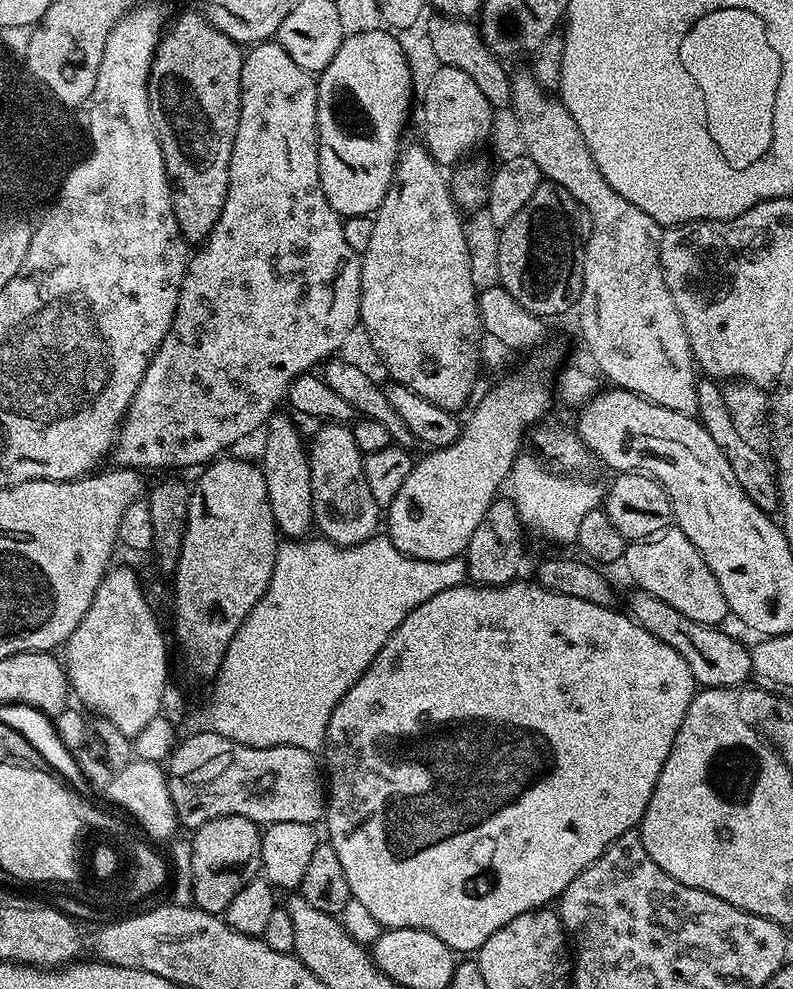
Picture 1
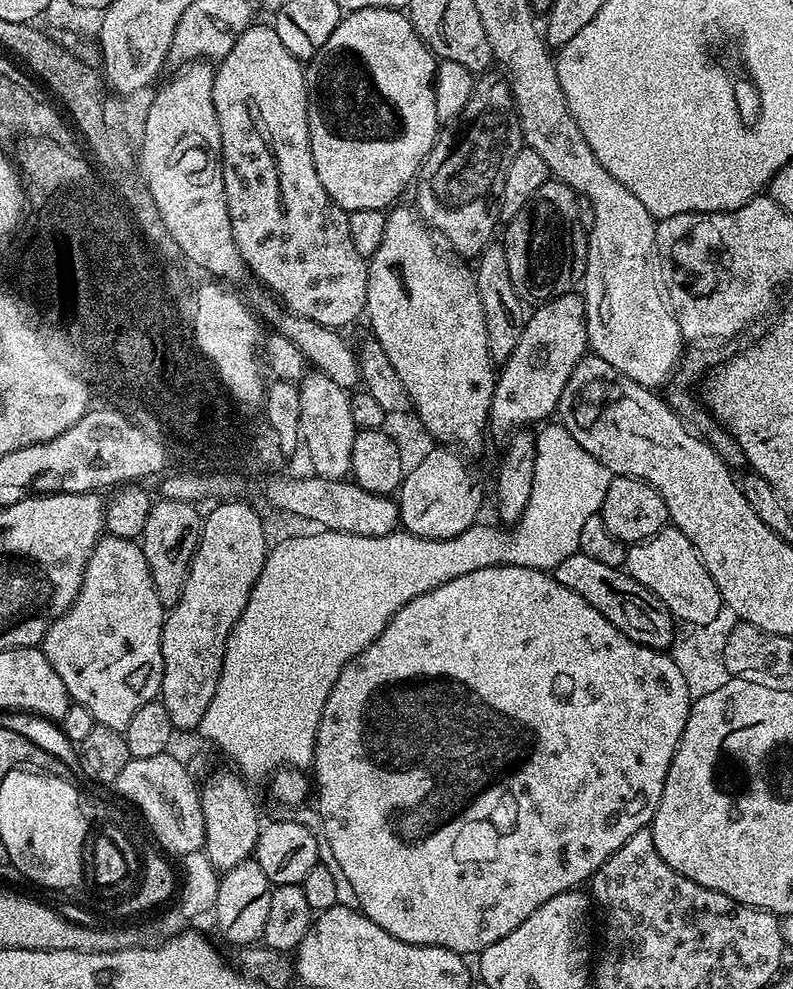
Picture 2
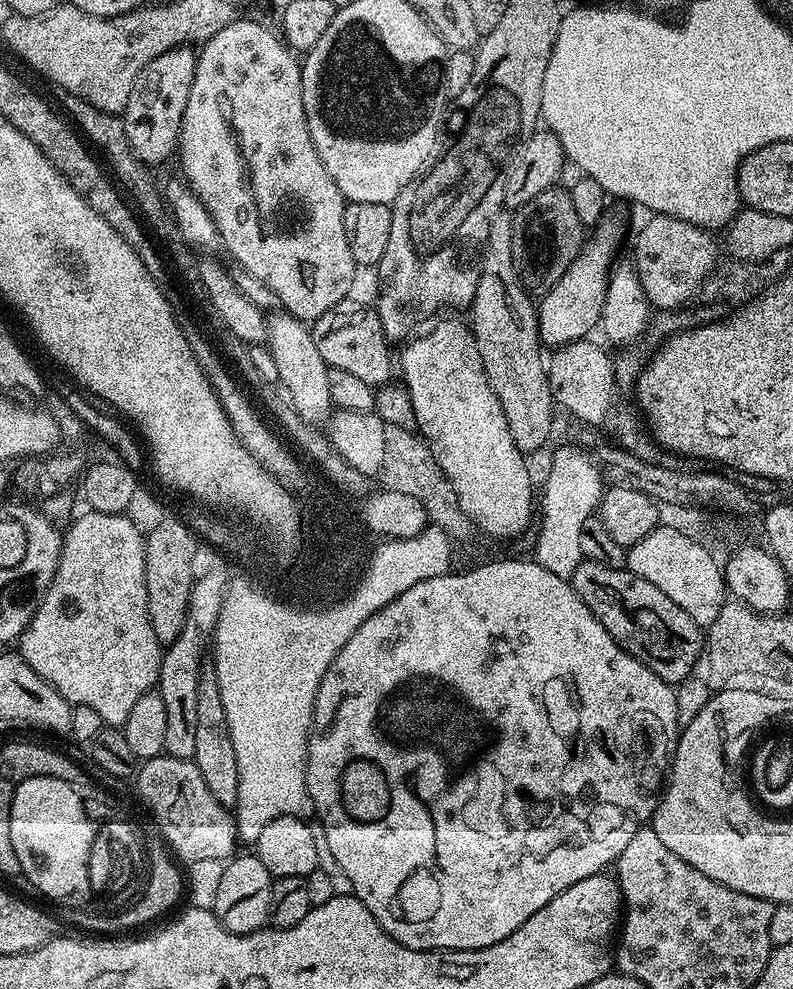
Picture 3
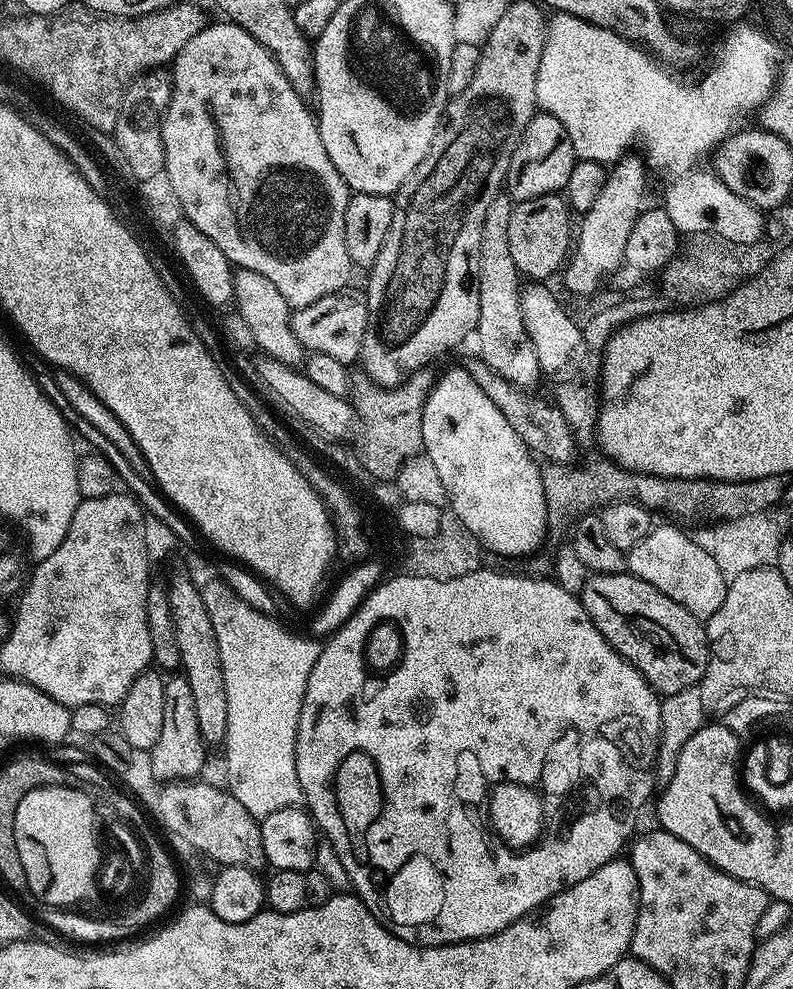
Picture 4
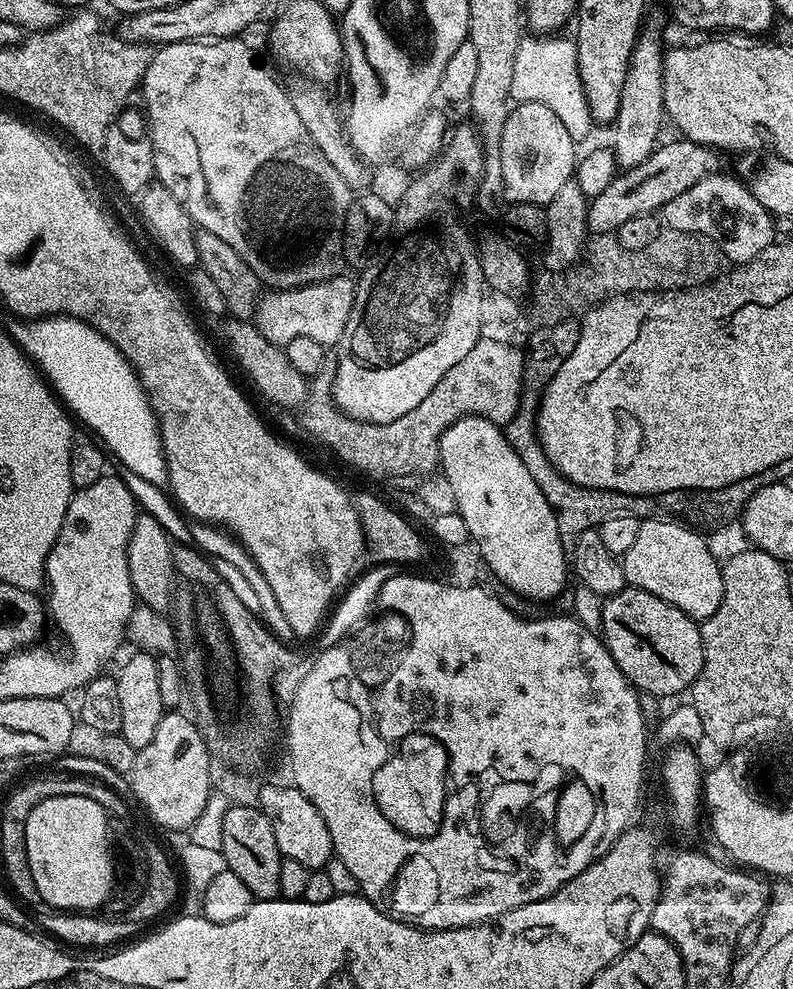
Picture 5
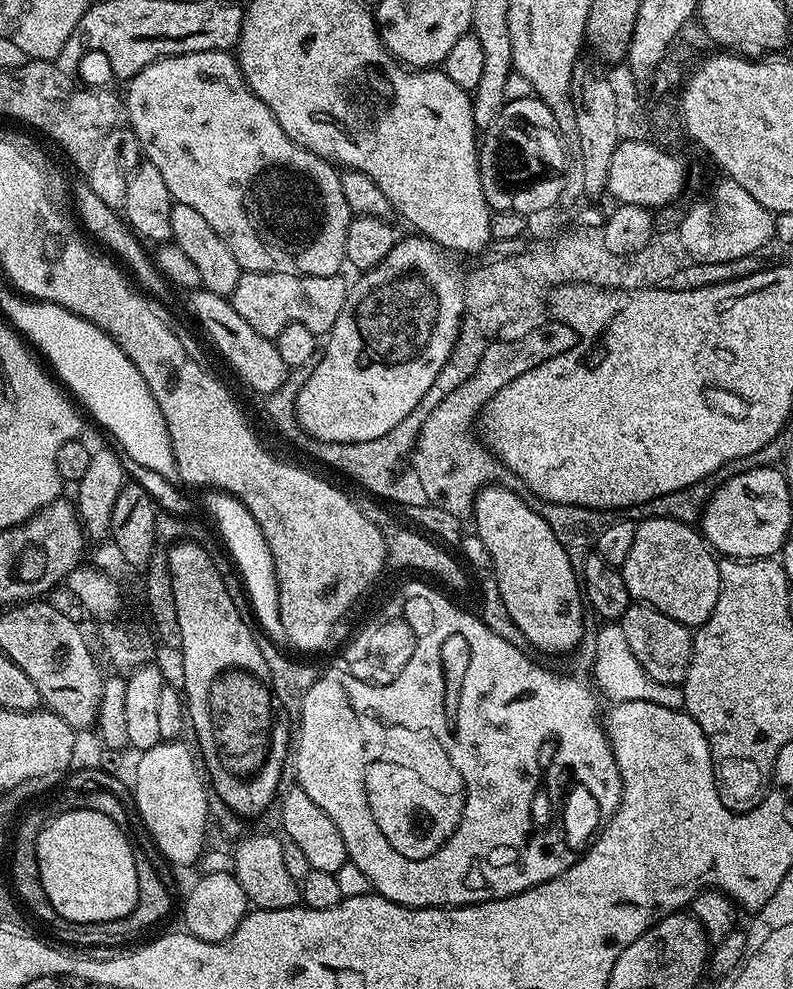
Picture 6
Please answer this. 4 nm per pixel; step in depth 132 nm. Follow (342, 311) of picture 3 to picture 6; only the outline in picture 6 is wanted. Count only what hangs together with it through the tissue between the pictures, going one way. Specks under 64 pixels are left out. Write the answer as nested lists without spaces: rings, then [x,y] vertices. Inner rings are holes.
[[[241,271],[238,284],[234,286],[231,302],[234,310],[258,330],[258,334],[275,338],[286,326],[301,324],[306,330],[317,334],[331,332],[342,302],[346,302],[349,285],[344,284],[343,275],[299,276],[298,274],[278,274],[277,272]]]

